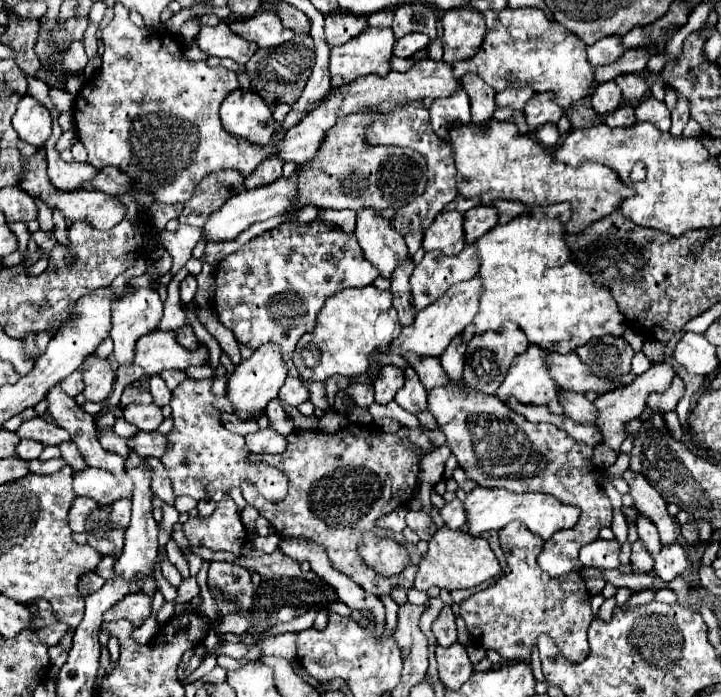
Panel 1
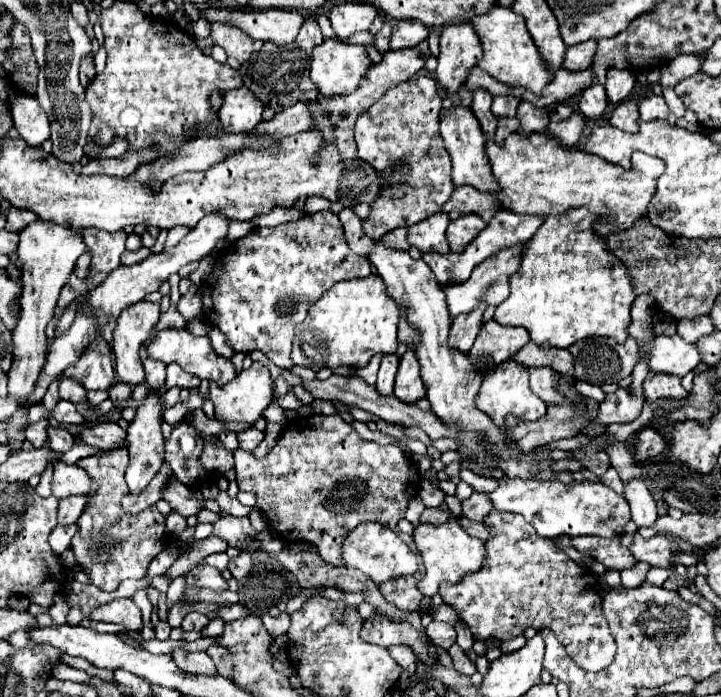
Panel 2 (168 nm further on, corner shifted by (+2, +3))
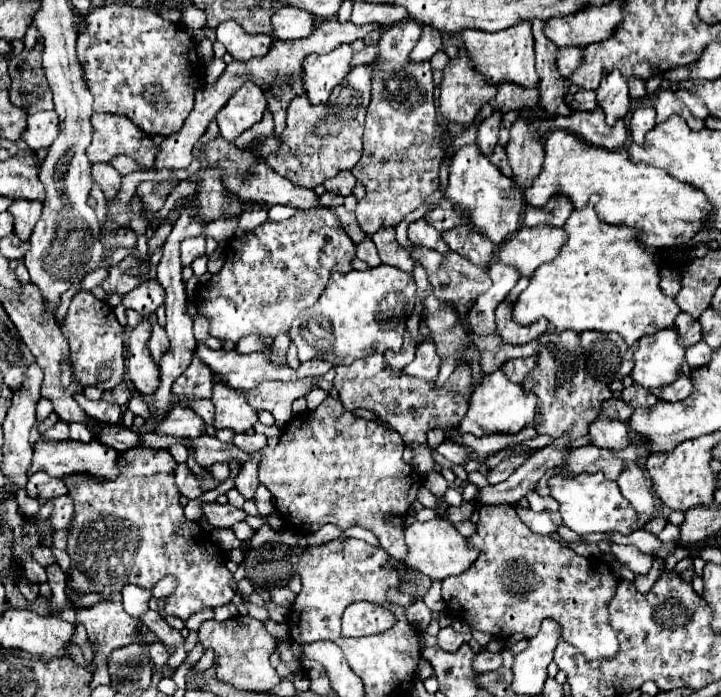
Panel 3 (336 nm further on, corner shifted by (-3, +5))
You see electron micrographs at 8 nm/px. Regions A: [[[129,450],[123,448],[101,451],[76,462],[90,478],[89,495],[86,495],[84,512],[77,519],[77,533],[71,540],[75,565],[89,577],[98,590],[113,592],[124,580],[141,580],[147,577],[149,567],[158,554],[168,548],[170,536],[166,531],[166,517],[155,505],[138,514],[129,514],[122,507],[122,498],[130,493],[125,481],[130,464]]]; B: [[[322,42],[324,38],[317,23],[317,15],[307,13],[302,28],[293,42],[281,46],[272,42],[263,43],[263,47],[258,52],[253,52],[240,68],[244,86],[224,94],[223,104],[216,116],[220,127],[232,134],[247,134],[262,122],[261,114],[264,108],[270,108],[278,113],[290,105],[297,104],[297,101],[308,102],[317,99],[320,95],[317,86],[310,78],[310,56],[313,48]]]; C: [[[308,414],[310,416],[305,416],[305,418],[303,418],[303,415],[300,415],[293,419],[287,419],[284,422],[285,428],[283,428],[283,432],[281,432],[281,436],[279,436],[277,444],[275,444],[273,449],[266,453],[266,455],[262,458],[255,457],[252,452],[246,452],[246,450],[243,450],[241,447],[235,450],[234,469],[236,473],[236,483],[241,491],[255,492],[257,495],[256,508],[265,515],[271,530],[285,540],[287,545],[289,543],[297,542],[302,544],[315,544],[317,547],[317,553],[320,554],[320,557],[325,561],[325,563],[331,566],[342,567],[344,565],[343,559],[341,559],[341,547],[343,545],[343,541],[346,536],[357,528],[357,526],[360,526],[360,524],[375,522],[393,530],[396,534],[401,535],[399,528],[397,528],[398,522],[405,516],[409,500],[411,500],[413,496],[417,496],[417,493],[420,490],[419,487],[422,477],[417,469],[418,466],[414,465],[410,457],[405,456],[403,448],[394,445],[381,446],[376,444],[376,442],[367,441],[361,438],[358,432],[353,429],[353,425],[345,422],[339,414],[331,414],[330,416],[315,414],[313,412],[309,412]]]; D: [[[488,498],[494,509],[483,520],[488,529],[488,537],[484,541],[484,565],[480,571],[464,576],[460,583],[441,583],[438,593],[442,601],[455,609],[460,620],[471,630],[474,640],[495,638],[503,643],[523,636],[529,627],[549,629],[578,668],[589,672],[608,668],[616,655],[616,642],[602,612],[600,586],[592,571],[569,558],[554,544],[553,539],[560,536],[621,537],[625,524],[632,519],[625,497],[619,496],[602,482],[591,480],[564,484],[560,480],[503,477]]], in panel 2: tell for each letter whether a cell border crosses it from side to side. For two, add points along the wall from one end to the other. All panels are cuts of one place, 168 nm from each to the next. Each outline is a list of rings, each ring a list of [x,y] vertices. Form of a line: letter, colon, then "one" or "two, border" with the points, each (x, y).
A: one
B: two, border (244, 86), (255, 96), (265, 107)
C: one
D: two, border (494, 509), (507, 510), (519, 514), (542, 537), (552, 539)

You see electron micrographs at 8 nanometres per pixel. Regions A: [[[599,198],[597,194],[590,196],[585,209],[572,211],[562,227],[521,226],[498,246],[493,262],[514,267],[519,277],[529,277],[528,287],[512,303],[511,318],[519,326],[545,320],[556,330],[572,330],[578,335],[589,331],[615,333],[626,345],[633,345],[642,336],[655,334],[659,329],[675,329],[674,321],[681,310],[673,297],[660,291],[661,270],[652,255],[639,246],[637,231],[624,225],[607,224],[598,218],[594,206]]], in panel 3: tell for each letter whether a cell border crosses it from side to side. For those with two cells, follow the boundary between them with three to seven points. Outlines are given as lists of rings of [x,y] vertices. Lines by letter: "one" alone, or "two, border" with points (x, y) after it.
A: two, border (562, 227), (566, 234), (566, 241), (552, 258), (543, 262), (528, 276)

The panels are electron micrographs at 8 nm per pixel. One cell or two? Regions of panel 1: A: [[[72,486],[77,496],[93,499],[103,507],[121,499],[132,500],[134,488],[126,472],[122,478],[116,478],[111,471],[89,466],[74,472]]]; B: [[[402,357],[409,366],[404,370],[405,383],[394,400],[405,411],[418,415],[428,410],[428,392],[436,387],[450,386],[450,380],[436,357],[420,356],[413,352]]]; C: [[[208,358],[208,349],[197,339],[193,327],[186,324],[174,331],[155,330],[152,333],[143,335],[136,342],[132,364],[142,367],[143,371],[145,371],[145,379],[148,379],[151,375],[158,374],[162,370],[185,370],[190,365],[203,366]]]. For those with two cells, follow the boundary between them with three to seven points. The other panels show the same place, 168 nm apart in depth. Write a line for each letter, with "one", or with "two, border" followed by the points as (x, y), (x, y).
A: one
B: two, border (409, 366), (418, 376), (422, 386), (428, 391)
C: two, border (174, 331), (175, 339), (186, 348), (195, 348), (201, 343)

